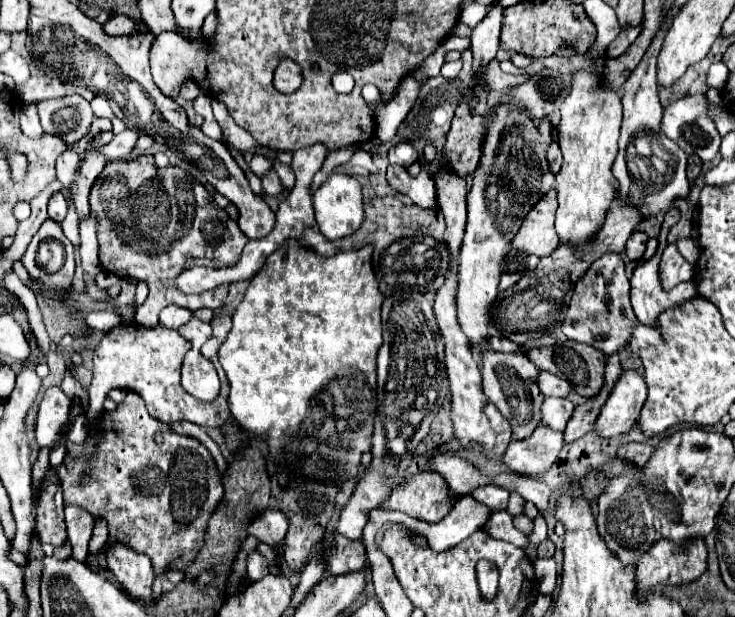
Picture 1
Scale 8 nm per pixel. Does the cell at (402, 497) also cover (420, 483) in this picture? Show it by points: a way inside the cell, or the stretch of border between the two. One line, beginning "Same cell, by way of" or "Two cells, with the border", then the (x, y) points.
Same cell, by way of (410, 489)

